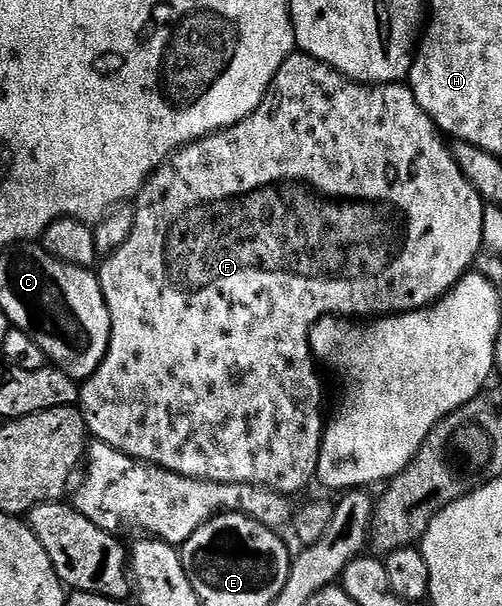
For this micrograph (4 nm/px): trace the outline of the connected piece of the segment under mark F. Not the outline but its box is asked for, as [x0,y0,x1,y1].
[78,51,486,495]

